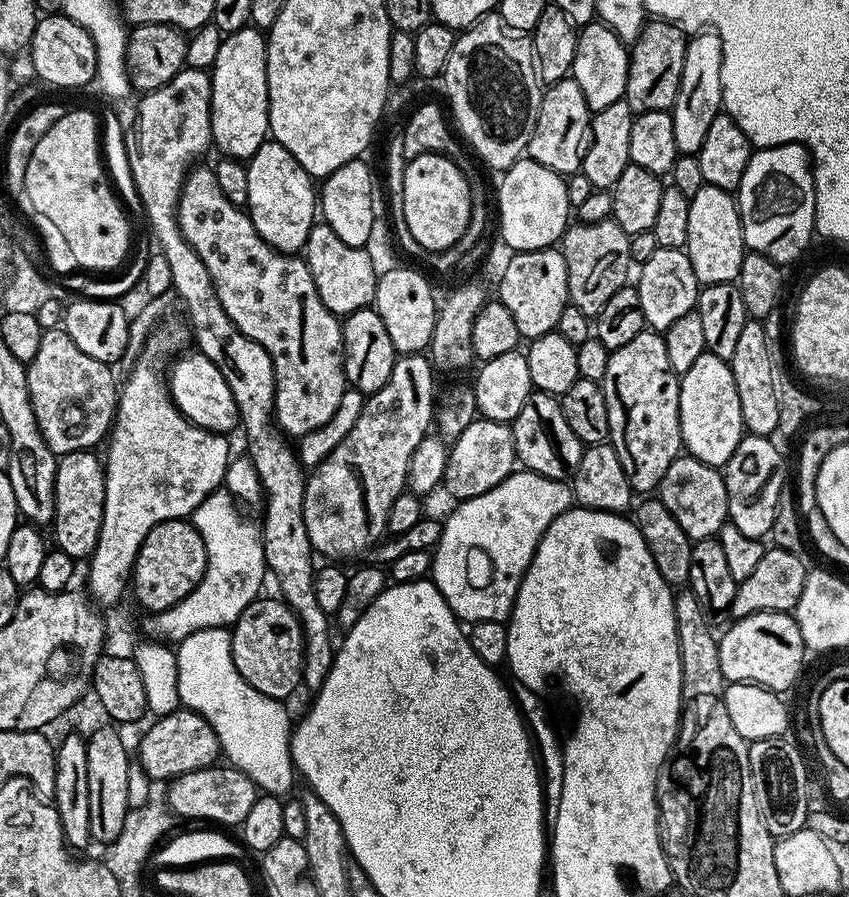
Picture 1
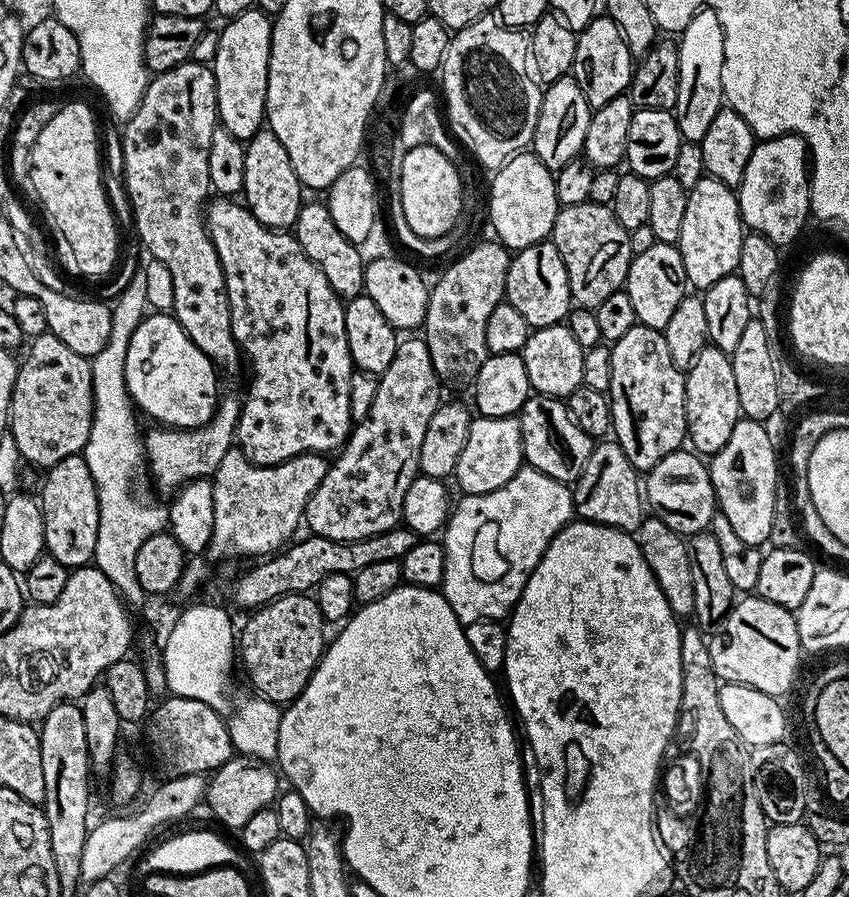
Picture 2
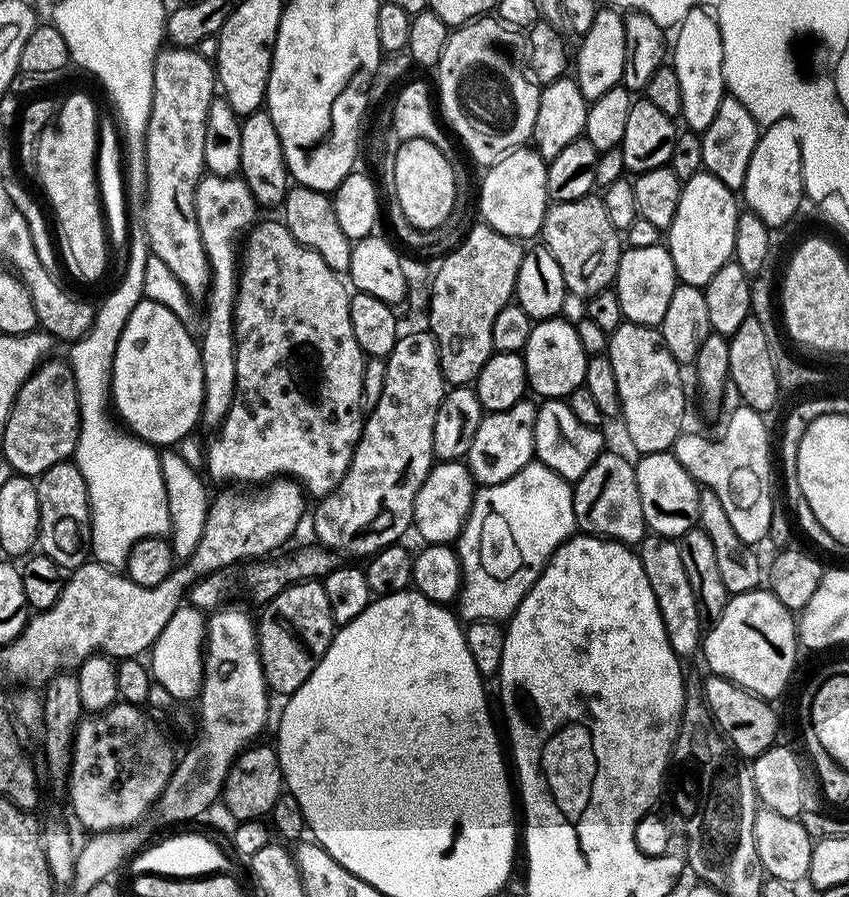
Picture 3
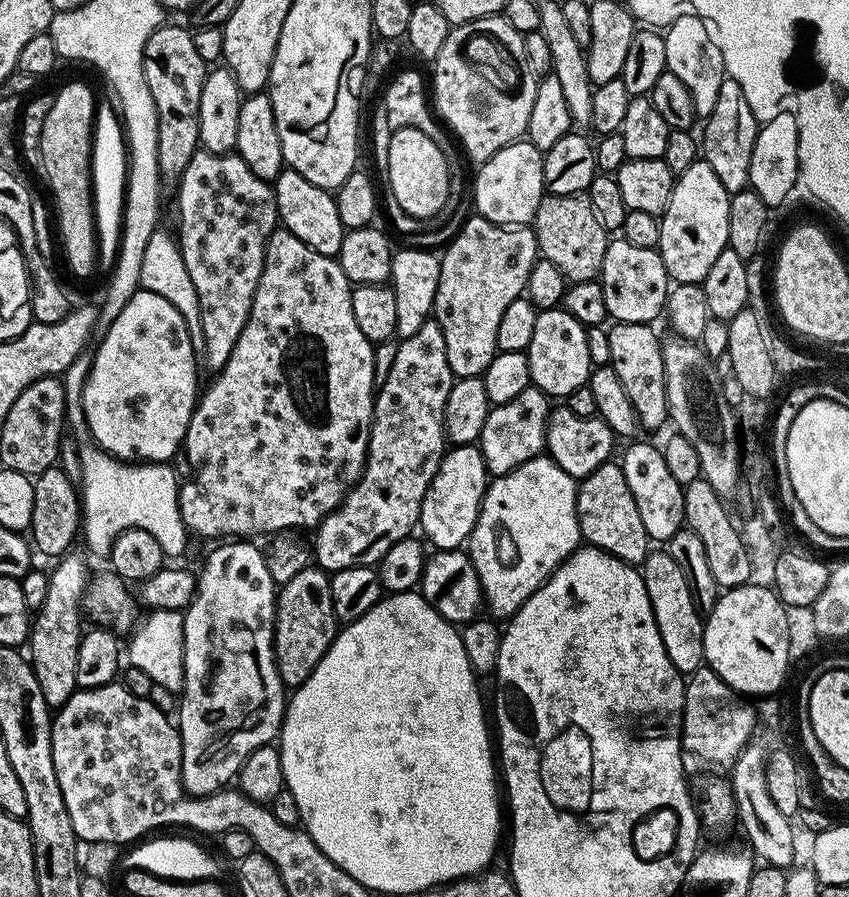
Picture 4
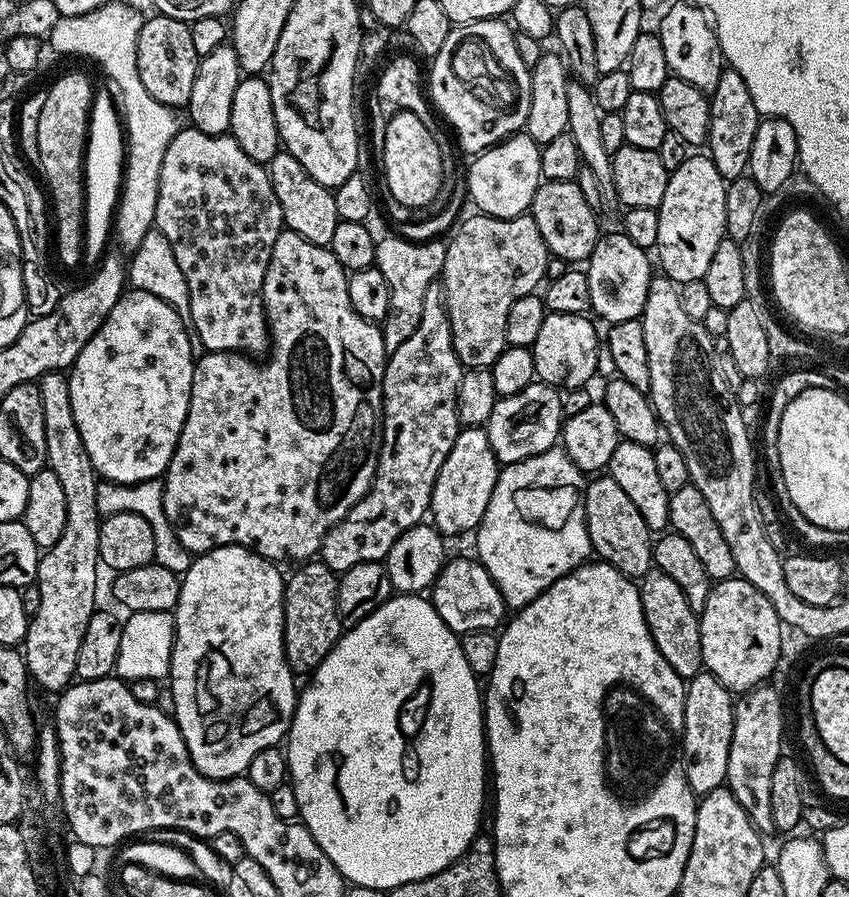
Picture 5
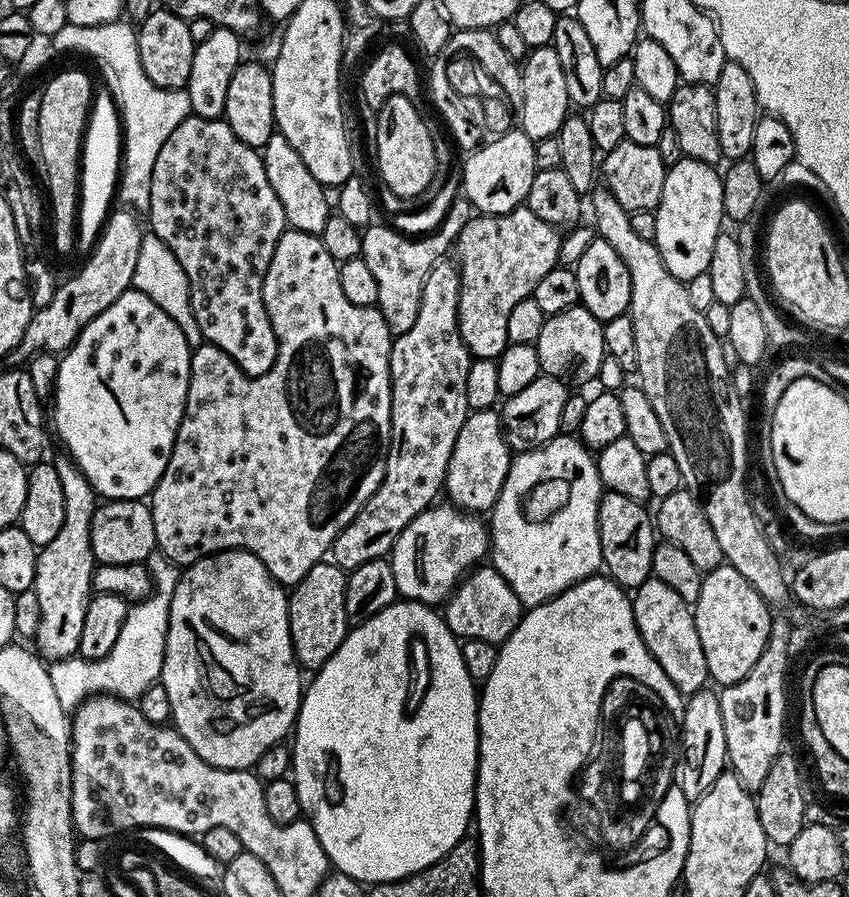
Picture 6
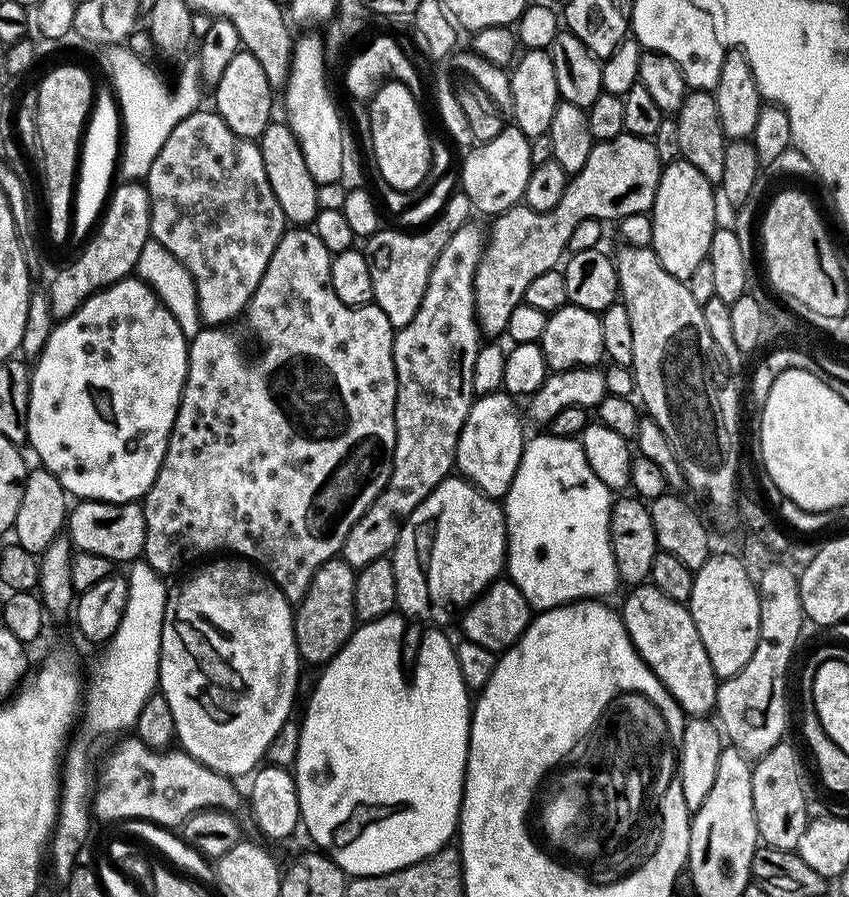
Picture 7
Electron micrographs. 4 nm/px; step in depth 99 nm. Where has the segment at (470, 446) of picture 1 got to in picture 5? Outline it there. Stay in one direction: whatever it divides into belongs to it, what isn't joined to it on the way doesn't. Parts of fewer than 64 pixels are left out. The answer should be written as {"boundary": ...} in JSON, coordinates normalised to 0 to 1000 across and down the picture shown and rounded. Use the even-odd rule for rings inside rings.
{"boundary":[[[628,426],[610,439],[590,441],[584,447],[572,474],[577,497],[590,518],[609,517],[656,498],[660,478],[667,467],[661,438],[650,429]]]}

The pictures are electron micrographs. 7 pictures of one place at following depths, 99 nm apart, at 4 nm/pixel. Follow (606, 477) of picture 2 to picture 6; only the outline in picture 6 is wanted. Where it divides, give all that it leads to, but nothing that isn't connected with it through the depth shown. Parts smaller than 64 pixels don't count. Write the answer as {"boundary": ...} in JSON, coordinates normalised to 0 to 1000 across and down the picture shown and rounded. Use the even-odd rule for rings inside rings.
{"boundary":[[[713,547],[707,554],[707,563],[704,564],[704,600],[707,601],[707,623],[710,632],[714,634],[715,641],[724,647],[731,656],[736,658],[748,658],[751,653],[756,653],[756,649],[761,649],[768,642],[768,615],[775,605],[775,594],[770,588],[770,575],[767,570],[759,567],[760,563],[755,559],[747,555],[737,555],[737,551],[728,551],[727,548]]]}

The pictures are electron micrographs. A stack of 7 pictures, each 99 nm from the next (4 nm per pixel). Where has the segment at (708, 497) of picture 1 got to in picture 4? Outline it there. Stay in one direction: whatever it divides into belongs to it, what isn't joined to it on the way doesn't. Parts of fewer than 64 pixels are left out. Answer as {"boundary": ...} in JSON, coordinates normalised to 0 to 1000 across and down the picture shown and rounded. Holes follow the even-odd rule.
{"boundary":[[[744,495],[728,513],[733,528],[737,528],[737,542],[747,551],[747,561],[751,563],[751,573],[756,573],[756,586],[761,586],[764,603],[784,604],[806,583],[806,541],[789,528],[784,511],[776,498],[768,495]]]}

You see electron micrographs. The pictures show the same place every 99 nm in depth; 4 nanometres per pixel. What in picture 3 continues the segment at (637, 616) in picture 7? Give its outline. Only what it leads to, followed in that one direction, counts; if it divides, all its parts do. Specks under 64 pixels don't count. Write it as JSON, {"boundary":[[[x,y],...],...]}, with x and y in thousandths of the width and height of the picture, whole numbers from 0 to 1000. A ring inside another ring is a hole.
{"boundary":[[[763,595],[751,608],[751,619],[756,635],[761,635],[761,644],[766,644],[766,658],[770,658],[770,671],[775,671],[775,680],[784,698],[784,711],[789,711],[794,729],[802,734],[815,731],[819,727],[821,730],[827,722],[827,692],[822,685],[817,657],[813,654],[813,644],[808,641],[807,629],[803,628],[800,605],[790,598]]]}

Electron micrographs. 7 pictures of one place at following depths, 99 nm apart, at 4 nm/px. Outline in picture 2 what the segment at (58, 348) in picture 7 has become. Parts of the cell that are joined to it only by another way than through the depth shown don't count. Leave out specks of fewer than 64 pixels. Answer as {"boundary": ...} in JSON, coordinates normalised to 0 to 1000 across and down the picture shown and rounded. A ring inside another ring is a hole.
{"boundary":[[[197,347],[171,351],[158,368],[148,390],[148,430],[157,452],[185,474],[223,478],[245,472],[257,454],[254,419],[250,400],[229,386],[217,365]]]}

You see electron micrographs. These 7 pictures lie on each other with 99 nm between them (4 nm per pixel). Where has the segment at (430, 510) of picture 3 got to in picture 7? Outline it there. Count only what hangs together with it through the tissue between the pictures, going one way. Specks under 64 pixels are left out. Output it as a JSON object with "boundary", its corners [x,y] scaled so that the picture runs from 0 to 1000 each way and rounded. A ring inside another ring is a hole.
{"boundary":[[[592,435],[561,441],[539,488],[536,525],[563,547],[581,555],[592,555],[601,546],[601,537],[605,537],[605,528],[620,494],[617,473],[612,469],[608,450],[609,447]]]}

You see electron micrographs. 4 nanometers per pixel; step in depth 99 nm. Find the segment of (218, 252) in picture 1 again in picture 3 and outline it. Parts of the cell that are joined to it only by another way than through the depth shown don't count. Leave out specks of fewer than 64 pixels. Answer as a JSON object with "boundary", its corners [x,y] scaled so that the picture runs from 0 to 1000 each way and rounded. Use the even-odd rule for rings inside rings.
{"boundary":[[[329,244],[311,245],[297,251],[285,268],[285,284],[280,290],[278,314],[278,434],[271,457],[257,475],[254,487],[245,495],[245,531],[250,535],[279,535],[283,542],[306,542],[317,535],[343,533],[352,537],[364,554],[386,553],[403,537],[415,514],[417,502],[429,477],[430,460],[424,458],[426,444],[426,412],[431,400],[428,390],[417,377],[417,363],[412,363],[412,321],[402,304],[389,301],[384,292],[370,279],[356,274],[346,261]]]}

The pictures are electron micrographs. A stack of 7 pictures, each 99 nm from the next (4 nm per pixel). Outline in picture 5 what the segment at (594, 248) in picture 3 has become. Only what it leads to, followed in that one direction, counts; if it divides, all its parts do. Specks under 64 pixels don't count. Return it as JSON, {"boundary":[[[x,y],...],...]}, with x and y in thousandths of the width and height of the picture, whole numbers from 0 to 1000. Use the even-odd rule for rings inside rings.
{"boundary":[[[641,201],[627,222],[624,240],[634,254],[636,268],[643,270],[647,282],[670,292],[691,291],[697,284],[709,255],[702,251],[703,233],[690,225],[683,206],[677,201]]]}

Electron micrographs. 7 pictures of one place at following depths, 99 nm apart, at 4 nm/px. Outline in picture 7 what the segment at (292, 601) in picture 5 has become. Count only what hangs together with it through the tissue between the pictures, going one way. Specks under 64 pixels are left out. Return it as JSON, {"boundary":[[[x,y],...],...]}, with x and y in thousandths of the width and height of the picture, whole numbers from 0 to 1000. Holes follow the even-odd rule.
{"boundary":[[[392,622],[379,627],[355,667],[347,674],[346,711],[351,720],[351,729],[359,741],[388,740],[403,725],[403,720],[415,709],[422,699],[419,681],[417,680],[417,649],[420,634],[413,633],[403,622]]]}

